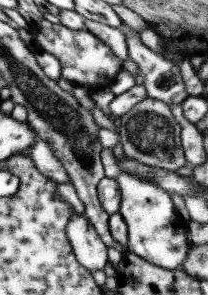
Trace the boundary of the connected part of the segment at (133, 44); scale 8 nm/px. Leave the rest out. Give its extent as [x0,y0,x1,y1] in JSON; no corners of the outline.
[119,23,188,105]

